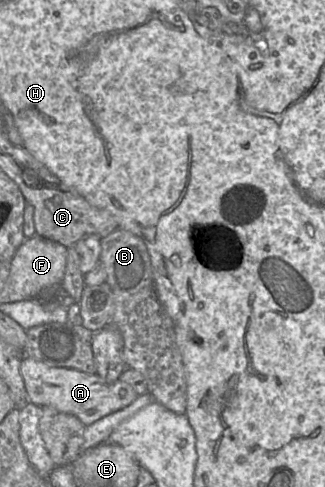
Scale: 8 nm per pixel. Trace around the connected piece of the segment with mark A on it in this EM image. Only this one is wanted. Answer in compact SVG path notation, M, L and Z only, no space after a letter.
M23 357L20 373L26 390L26 403L75 415L85 425L129 406L139 396L129 383L120 380L106 382L95 372L50 366L31 357Z

